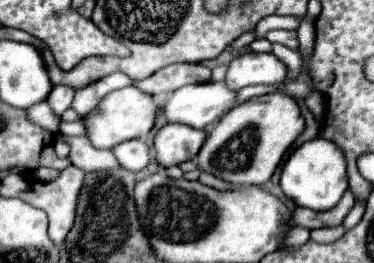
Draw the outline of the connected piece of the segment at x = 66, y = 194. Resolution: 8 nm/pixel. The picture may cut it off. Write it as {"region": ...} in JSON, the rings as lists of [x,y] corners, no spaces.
{"region":[[[67,166],[53,182],[35,182],[29,192],[21,192],[19,198],[35,208],[41,208],[49,216],[49,236],[55,244],[63,244],[71,224],[75,222],[75,200],[83,186],[85,170]]]}

